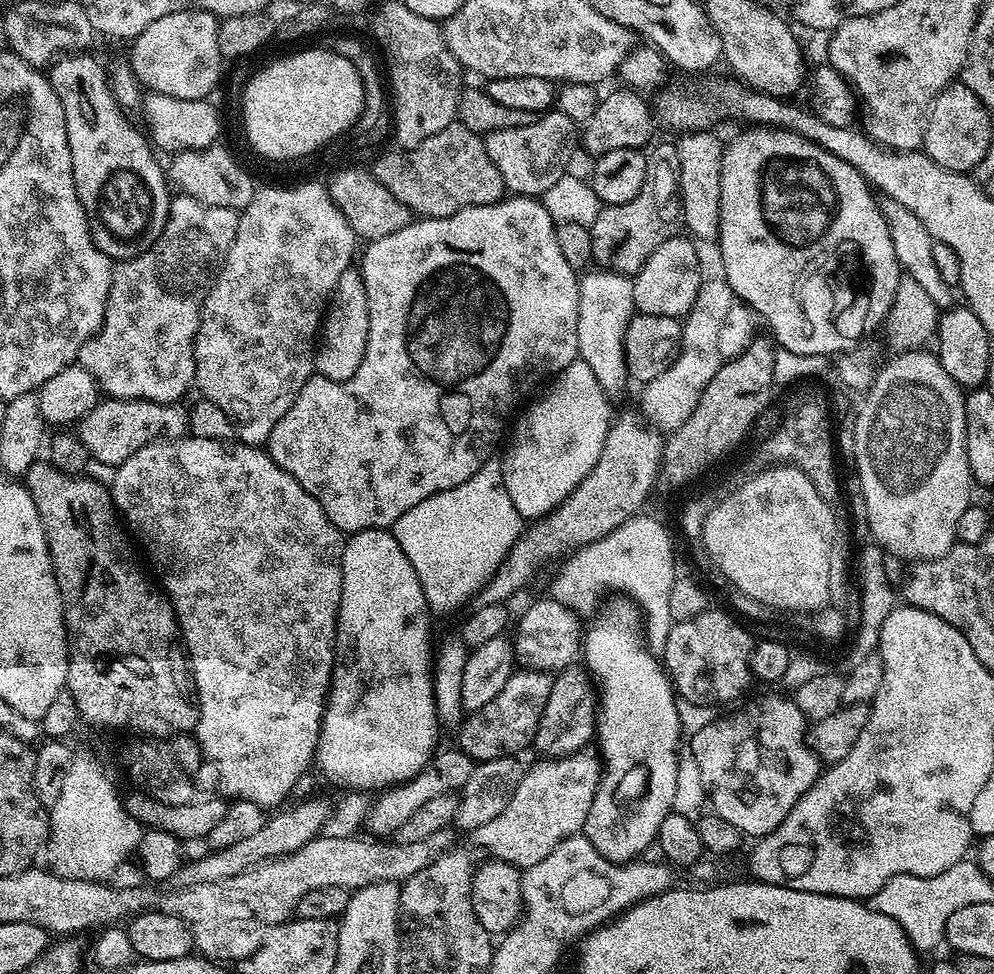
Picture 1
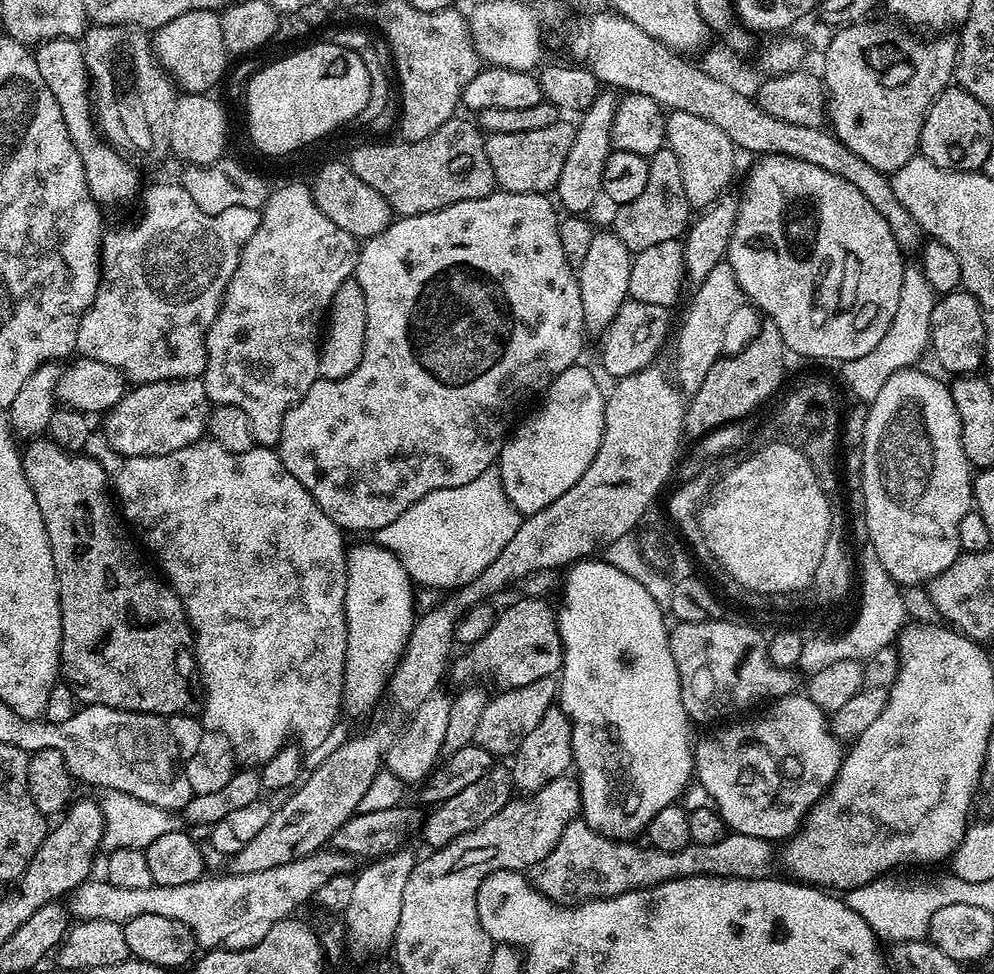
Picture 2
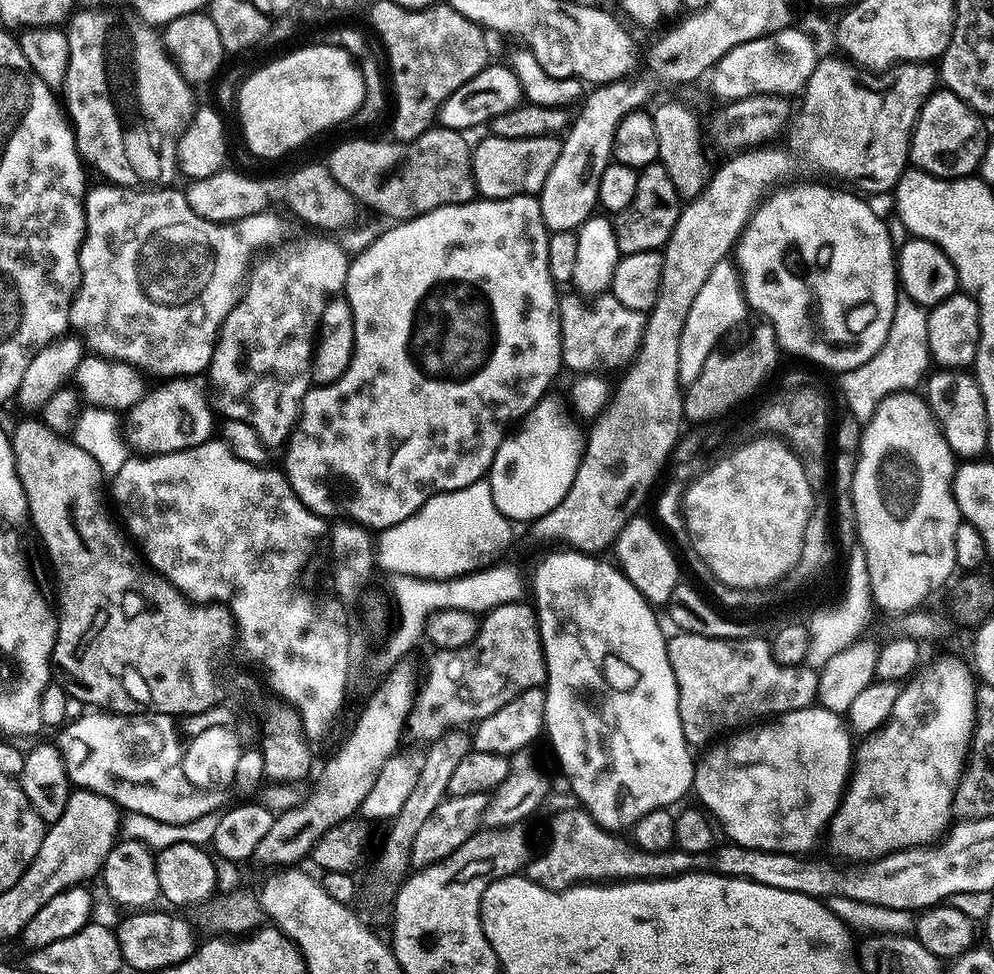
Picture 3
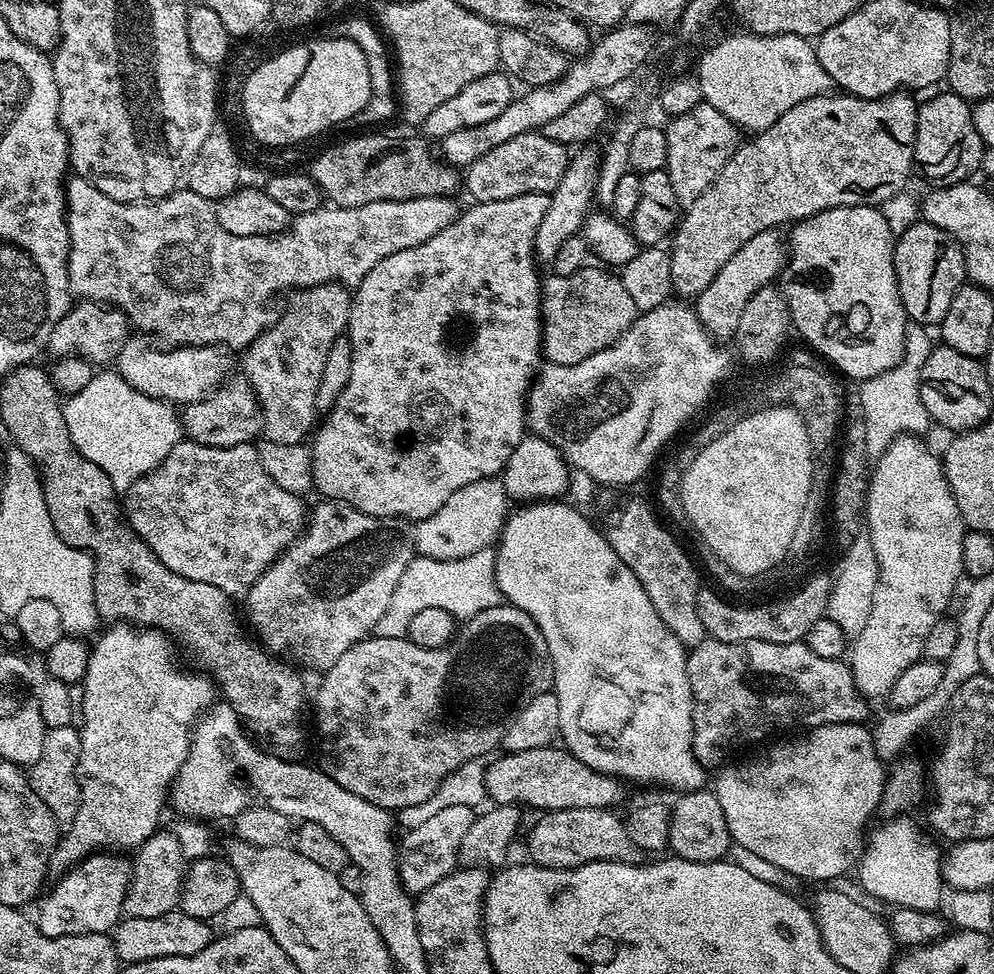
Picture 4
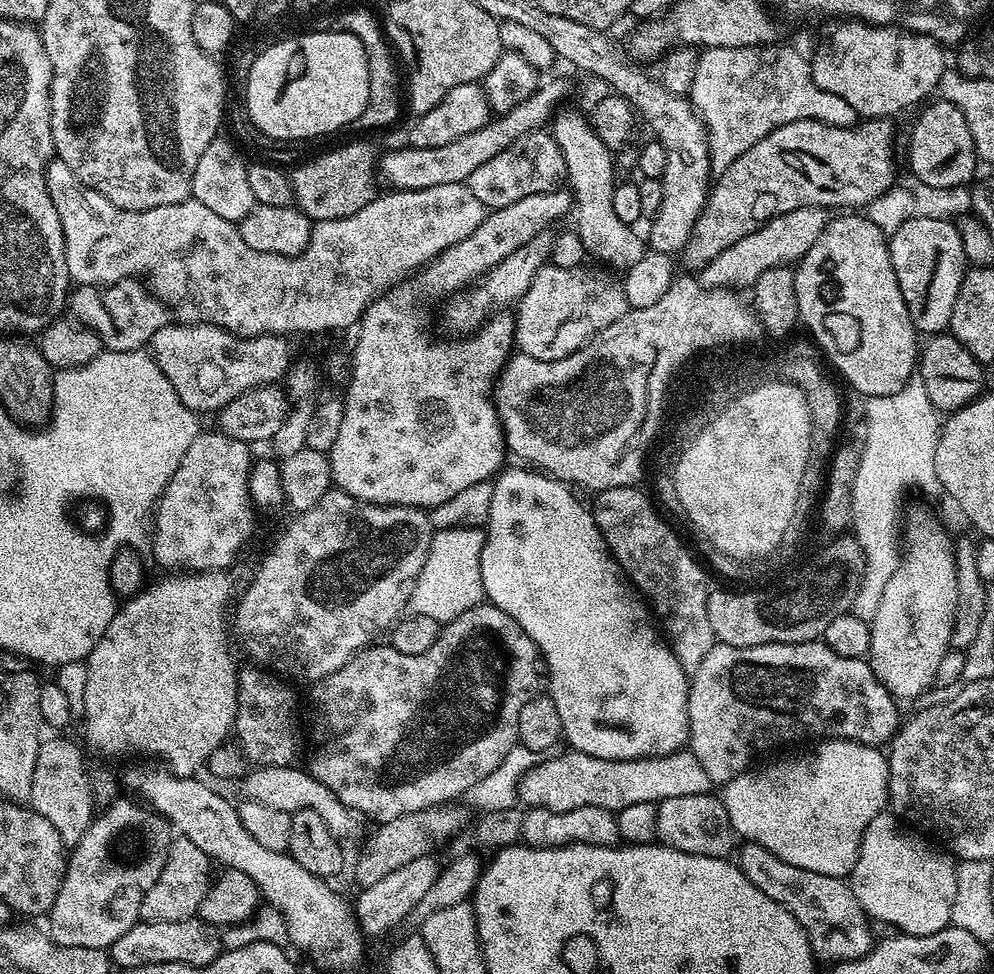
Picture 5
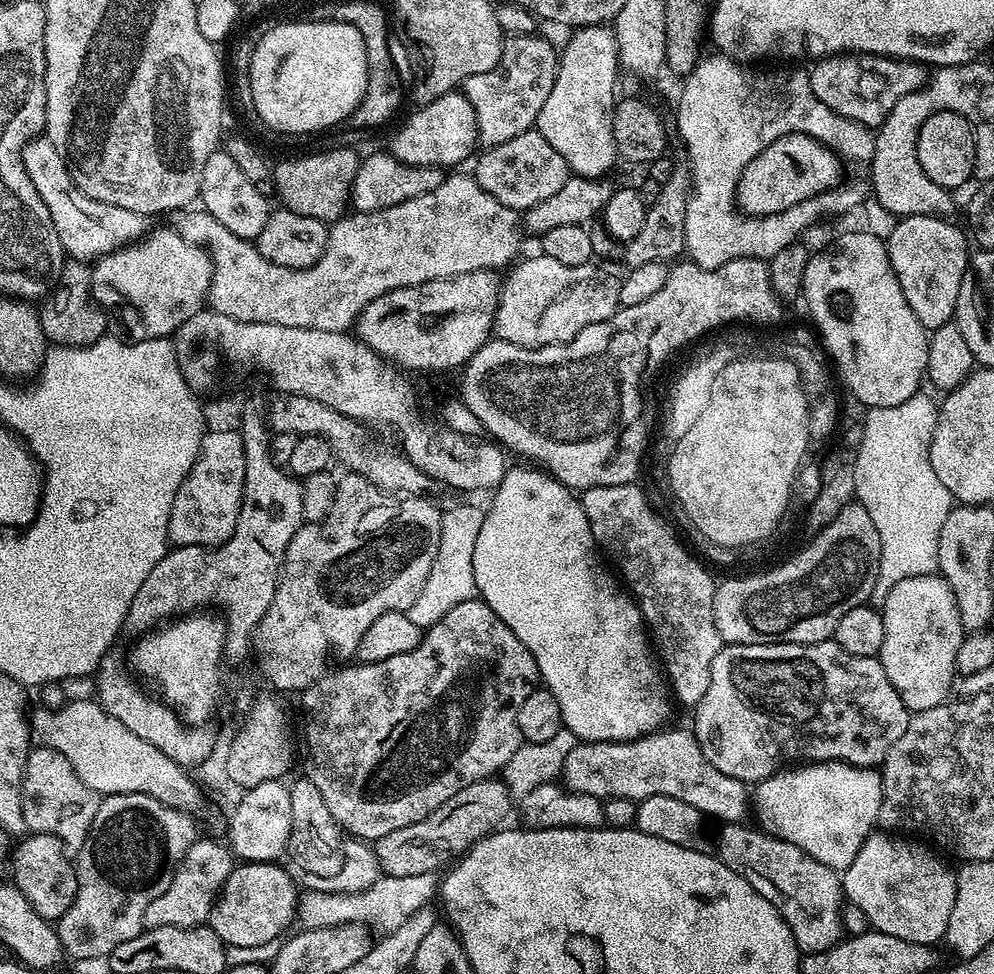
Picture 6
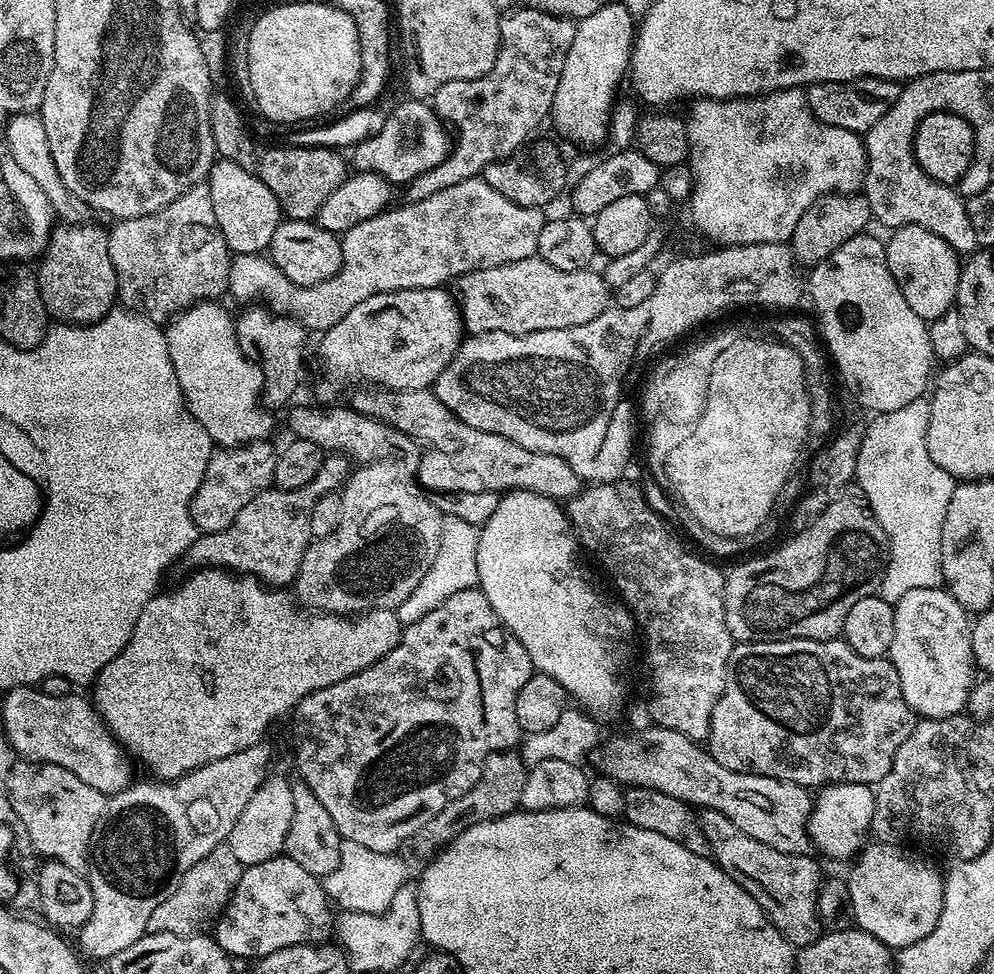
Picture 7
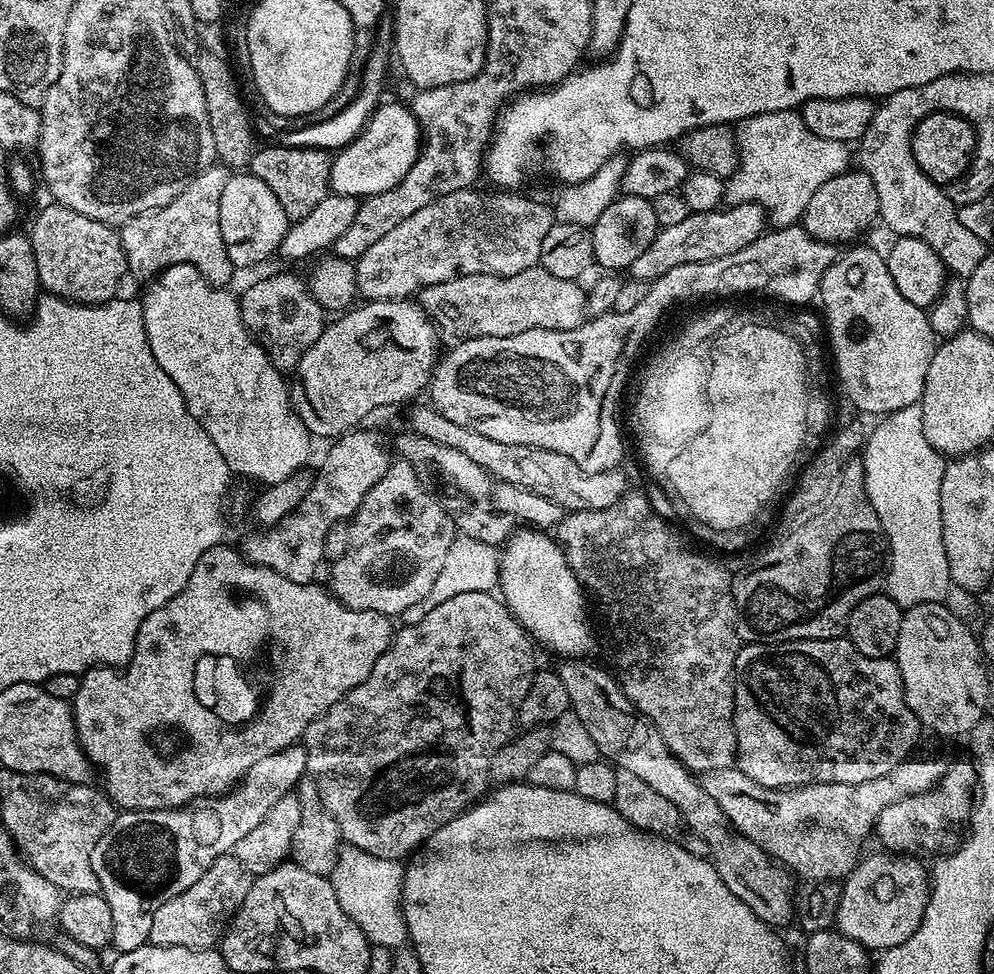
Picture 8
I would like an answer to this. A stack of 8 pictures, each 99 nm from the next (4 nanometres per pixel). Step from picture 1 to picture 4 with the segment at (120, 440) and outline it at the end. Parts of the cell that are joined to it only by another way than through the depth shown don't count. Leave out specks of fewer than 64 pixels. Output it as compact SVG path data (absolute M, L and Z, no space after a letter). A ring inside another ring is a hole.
M237 378L236 381L225 383L223 386L211 392L205 400L199 400L193 404L185 404L182 408L182 432L185 437L199 444L206 446L218 446L219 448L229 448L239 444L253 443L262 432L262 413L260 404L256 400L254 390L248 385L247 380Z

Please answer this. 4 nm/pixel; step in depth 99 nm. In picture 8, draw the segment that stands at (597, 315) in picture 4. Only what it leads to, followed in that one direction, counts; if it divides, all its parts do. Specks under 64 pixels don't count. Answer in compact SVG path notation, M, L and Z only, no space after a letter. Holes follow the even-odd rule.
M539 266L530 270L522 270L509 276L494 274L466 274L454 278L450 282L438 282L434 286L421 288L418 293L418 303L424 307L425 314L432 319L441 341L452 346L462 340L473 340L483 336L506 338L510 334L522 334L531 328L546 330L574 330L584 323L588 310L588 297L585 289L574 280L558 278L550 274L550 270Z

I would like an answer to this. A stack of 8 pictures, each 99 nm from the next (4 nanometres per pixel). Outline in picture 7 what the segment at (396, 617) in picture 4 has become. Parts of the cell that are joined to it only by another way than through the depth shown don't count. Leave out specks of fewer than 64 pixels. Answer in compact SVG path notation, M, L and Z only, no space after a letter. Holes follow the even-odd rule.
M459 514L445 515L442 542L439 544L434 562L431 563L425 577L414 588L414 593L396 609L401 625L407 626L418 622L418 619L424 618L435 606L440 606L451 595L475 587L479 583L477 578L479 531L477 525L466 522Z

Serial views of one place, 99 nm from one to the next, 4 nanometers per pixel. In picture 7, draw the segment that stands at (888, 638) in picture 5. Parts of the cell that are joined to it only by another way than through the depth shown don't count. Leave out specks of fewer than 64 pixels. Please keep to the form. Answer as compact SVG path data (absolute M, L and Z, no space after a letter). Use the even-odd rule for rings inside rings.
M943 587L910 590L894 604L894 642L890 642L887 659L892 661L894 670L898 670L902 694L917 717L941 720L961 715L968 708L968 695L978 672L972 656L972 620Z

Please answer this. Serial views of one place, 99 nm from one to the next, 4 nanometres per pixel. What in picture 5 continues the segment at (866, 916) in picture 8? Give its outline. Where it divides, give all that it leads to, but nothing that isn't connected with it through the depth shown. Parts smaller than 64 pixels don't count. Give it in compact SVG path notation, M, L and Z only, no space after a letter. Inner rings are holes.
M891 811L880 812L864 831L860 853L850 874L854 898L871 919L892 924L900 934L938 934L952 924L954 894L958 890L957 861L939 847L931 848L901 824Z

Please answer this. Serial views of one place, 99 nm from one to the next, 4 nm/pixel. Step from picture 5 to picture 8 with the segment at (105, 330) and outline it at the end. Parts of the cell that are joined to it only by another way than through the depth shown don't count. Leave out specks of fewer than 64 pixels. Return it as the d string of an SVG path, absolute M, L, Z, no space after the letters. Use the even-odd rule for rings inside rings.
M223 166L203 168L191 182L166 206L155 208L152 212L143 212L119 225L118 231L122 250L126 254L128 272L138 279L148 282L172 264L193 264L206 279L217 286L231 285L234 269L230 254L226 254L226 242L222 242L222 226L218 222L218 202L222 198L222 186L226 186L230 172Z

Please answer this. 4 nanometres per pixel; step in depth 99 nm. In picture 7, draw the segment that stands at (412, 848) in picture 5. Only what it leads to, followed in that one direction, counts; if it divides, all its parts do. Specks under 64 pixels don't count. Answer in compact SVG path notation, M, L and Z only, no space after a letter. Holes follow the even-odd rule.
M505 750L488 756L478 782L474 782L470 791L462 794L462 798L450 802L446 810L442 810L442 814L430 818L430 822L426 822L423 830L414 837L417 850L424 855L424 858L431 857L472 824L502 818L506 814L517 811L522 802L522 790L526 786L528 770L529 765L525 764L519 751Z

